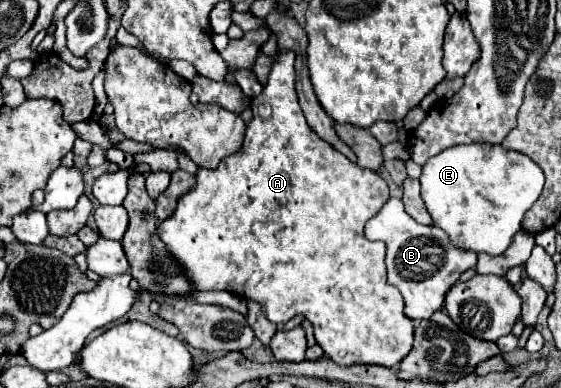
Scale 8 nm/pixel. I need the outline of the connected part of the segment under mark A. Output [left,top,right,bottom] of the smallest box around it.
[158,52,414,368]

